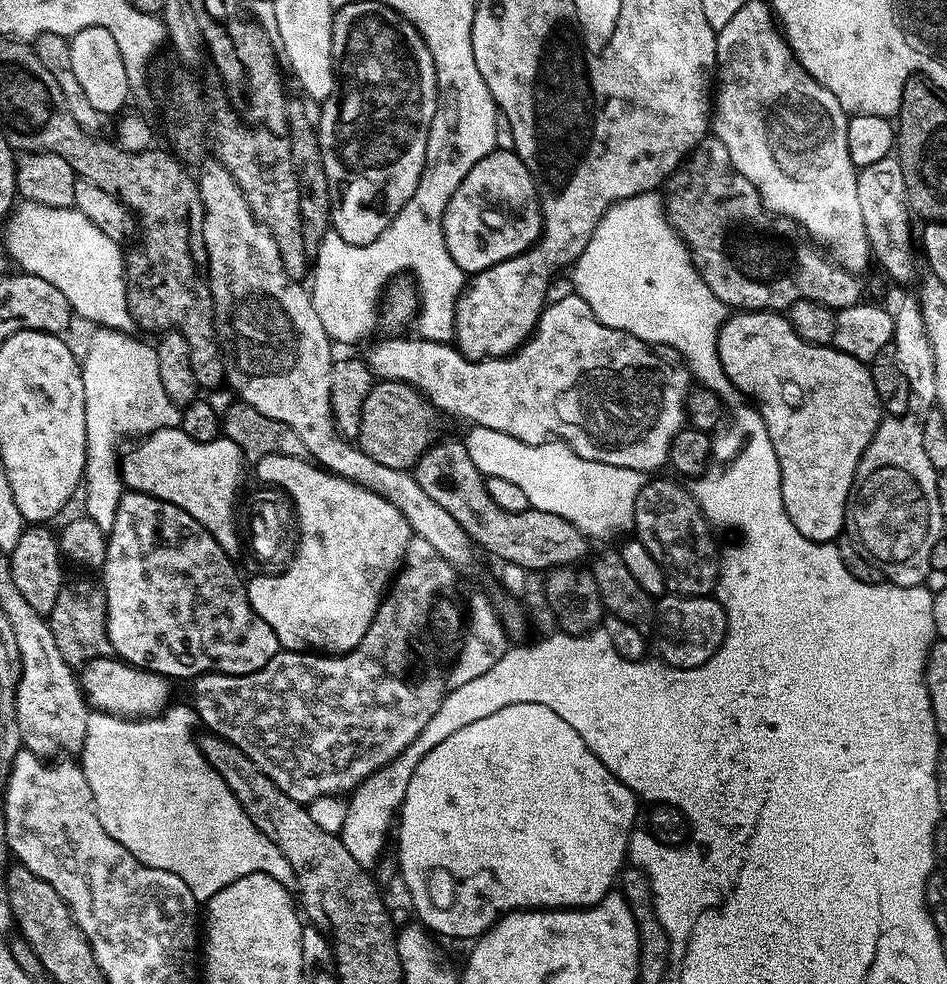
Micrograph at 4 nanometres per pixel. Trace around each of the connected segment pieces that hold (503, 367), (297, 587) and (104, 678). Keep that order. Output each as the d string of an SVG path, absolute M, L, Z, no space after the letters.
M575 294L547 305L531 336L510 356L467 360L448 342L392 336L369 350L366 363L373 377L415 388L437 413L469 420L469 425L478 428L498 430L526 444L566 444L584 460L645 474L667 465L670 442L686 424L684 401L690 391L690 373L678 353L598 322L588 303Z
M270 454L255 461L254 468L256 468L256 476L260 479L259 483L261 485L273 486L272 484L277 484L278 487L285 488L288 491L289 497L287 496L287 499L296 513L298 539L296 542L296 554L292 557L292 563L287 568L283 569L279 574L256 574L252 581L250 579L247 581L246 587L250 606L256 611L258 618L262 618L262 622L266 622L266 626L270 626L270 630L274 630L281 649L315 650L320 654L343 654L354 650L362 642L370 622L376 617L377 610L380 609L390 581L401 567L404 552L408 549L408 544L413 538L411 526L406 522L406 518L402 518L399 510L394 506L390 506L390 502L386 502L386 498L382 498L378 494L363 488L362 485L356 484L352 480L334 476L331 472L309 462L307 459L298 456Z
M101 654L87 661L79 673L79 686L83 689L87 703L97 712L112 712L116 716L129 718L147 718L159 716L169 707L168 699L172 696L173 685L169 677L160 676L146 668L136 668L133 664L125 664L119 658Z

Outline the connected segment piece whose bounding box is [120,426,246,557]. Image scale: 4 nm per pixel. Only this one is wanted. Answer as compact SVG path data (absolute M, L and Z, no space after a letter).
M179 426L147 433L137 444L140 445L128 457L120 460L125 485L133 492L144 492L186 510L216 539L225 554L235 557L242 548L234 515L238 508L236 487L240 484L240 471L246 465L246 457L237 444L231 438L198 442Z

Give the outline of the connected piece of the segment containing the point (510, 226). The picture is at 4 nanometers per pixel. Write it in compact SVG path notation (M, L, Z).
M497 150L491 152L482 162L462 178L458 190L450 198L450 202L444 211L442 218L442 230L444 231L444 241L446 250L454 262L465 274L475 274L494 266L498 262L506 262L510 258L520 256L528 251L533 244L540 238L540 229L542 227L542 217L540 215L540 198L536 195L536 183L532 181L530 170L515 151Z

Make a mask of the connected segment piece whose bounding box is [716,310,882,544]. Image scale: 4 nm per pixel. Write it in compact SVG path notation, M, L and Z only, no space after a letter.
M740 310L735 314L729 315L719 332L716 333L716 345L718 346L720 366L724 373L728 375L728 381L736 387L737 393L743 394L743 392L752 391L753 398L751 397L751 399L754 401L761 418L766 422L766 430L770 434L770 442L774 446L774 454L778 454L780 481L782 482L782 502L790 522L794 522L794 526L807 540L813 540L816 544L826 544L835 541L845 531L844 515L848 505L850 486L854 482L854 474L858 470L858 462L862 458L866 446L874 438L876 428L880 425L882 419L882 405L878 394L874 390L874 382L872 381L869 365L850 354L839 352L834 346L807 344L793 330L792 323L788 321L787 315L781 314L776 310Z

